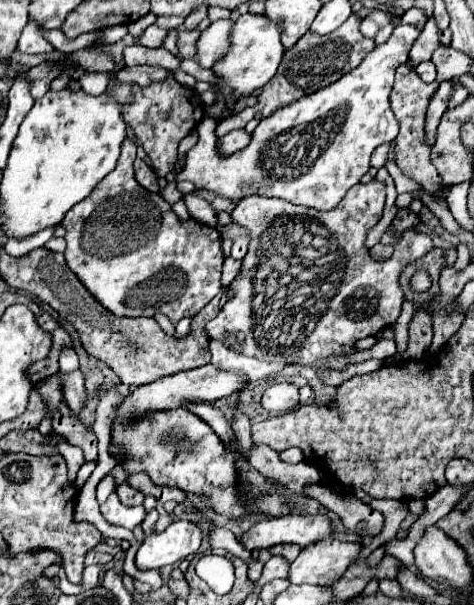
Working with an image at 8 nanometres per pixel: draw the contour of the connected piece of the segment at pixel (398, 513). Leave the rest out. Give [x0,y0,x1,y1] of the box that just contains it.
[354,489,409,561]

